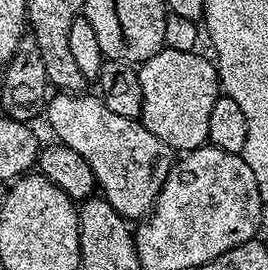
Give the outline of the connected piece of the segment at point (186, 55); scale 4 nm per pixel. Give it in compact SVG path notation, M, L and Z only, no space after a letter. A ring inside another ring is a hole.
M163 47L158 54L154 54L154 58L144 61L138 68L142 82L139 119L150 134L159 138L165 149L177 148L180 154L208 144L210 110L222 92L215 63L209 57L207 60L200 55L199 51Z

